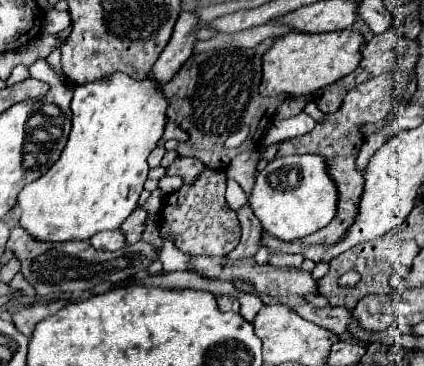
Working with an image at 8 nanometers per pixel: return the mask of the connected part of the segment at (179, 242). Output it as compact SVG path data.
M203 170L193 186L181 186L169 194L159 214L161 238L171 238L175 246L191 256L227 256L241 236L237 214L233 214L225 199L226 174L219 170Z

